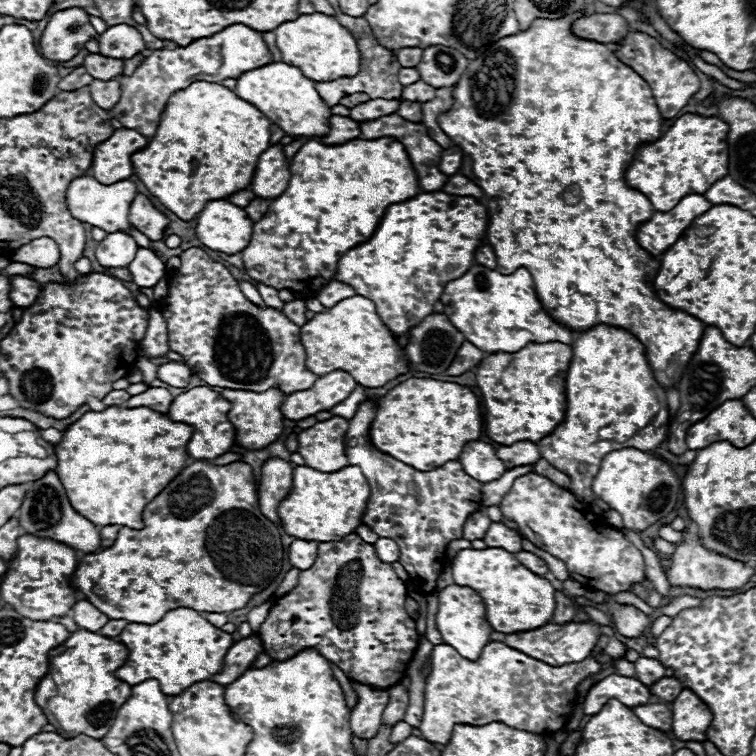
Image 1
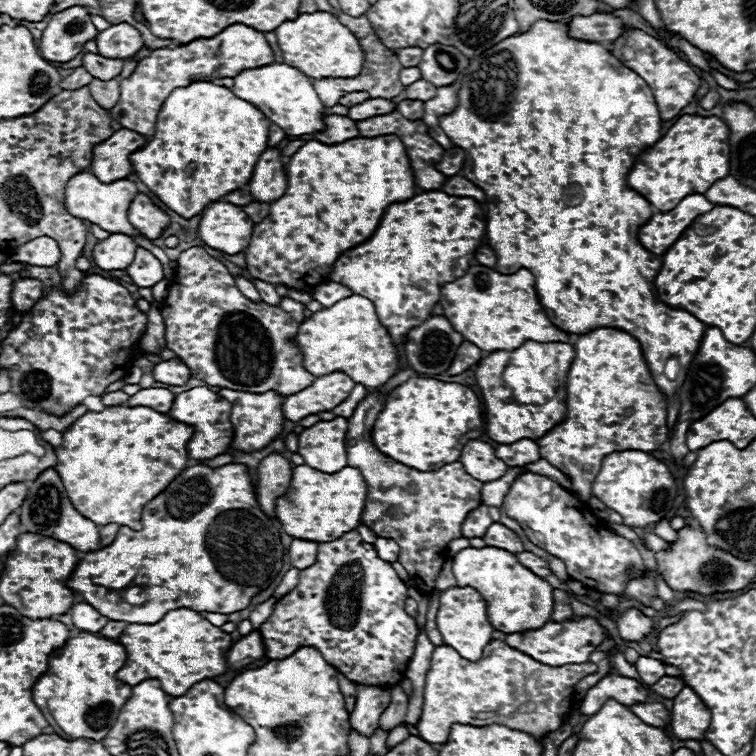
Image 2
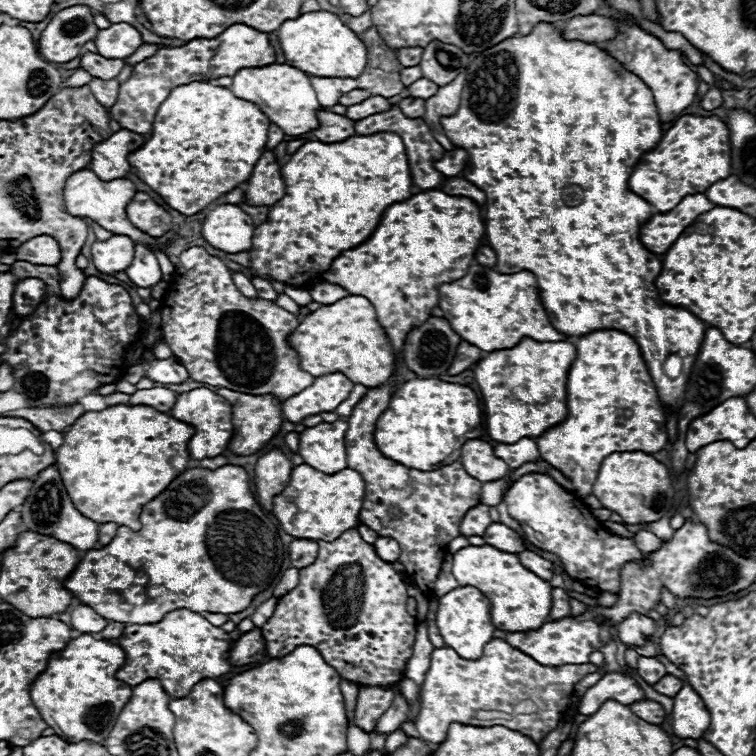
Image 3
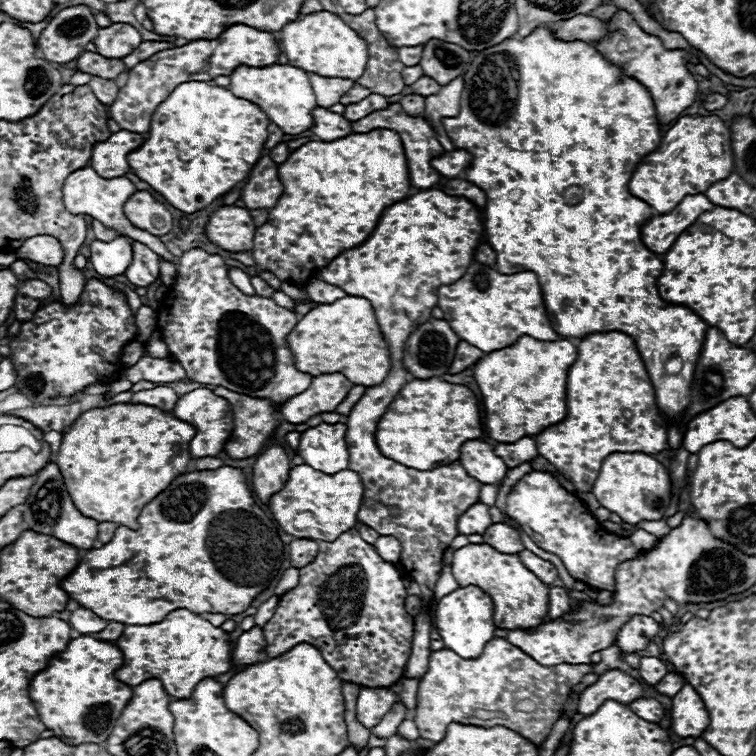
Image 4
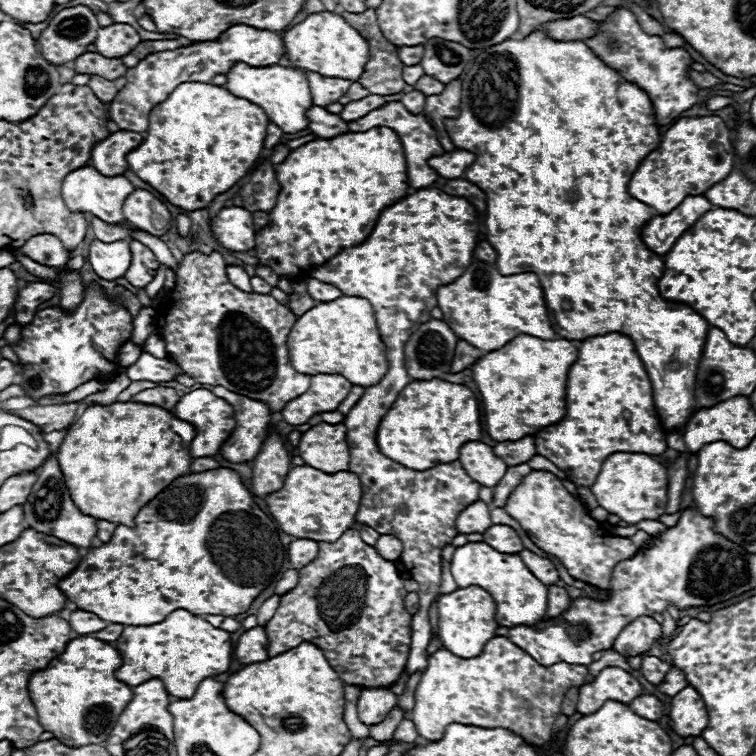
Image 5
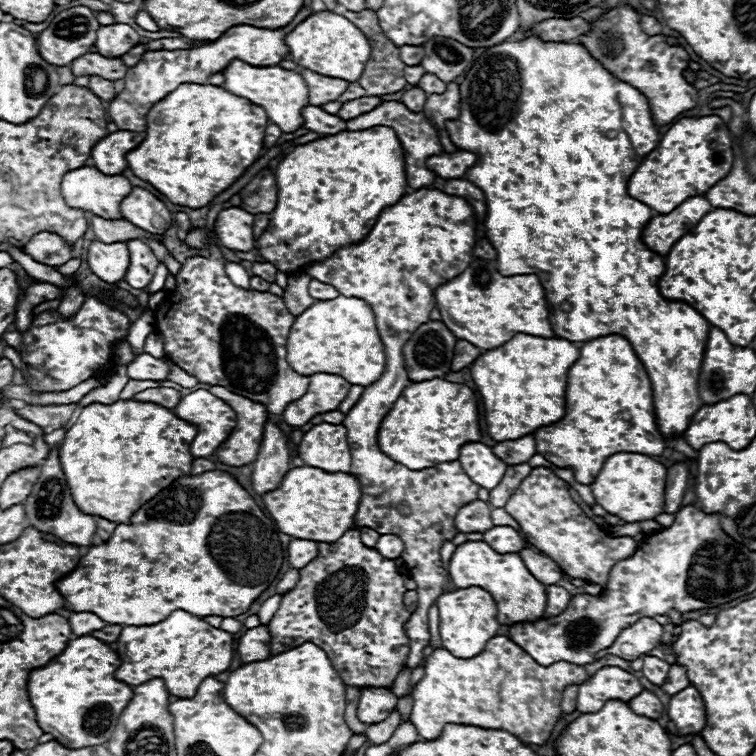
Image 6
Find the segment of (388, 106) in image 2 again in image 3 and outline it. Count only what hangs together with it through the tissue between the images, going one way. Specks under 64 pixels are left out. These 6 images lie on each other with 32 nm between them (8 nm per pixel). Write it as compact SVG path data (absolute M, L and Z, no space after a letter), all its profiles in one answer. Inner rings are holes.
M370 96L370 98L366 98L366 100L358 102L358 104L348 106L344 116L350 118L350 120L362 120L362 118L366 118L366 116L370 116L370 114L384 112L384 110L388 110L390 106L392 106L392 104L390 104L384 96Z

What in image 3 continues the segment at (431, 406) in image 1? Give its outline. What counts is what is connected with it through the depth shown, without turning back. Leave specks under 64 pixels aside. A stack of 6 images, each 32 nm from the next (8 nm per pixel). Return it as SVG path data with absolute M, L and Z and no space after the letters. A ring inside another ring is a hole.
M414 378L404 382L394 392L374 430L374 442L384 456L422 472L456 462L462 444L480 436L482 418L476 394L468 386L442 382L438 378Z

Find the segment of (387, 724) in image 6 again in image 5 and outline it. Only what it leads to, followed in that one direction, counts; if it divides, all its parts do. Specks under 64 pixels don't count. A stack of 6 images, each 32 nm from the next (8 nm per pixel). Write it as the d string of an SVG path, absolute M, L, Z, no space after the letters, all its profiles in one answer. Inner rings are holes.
M396 706L396 708L392 708L392 712L380 722L380 724L374 724L372 728L370 728L370 738L374 738L376 742L386 742L386 740L390 740L392 738L392 734L394 734L394 730L398 728L398 724L404 720L404 712Z

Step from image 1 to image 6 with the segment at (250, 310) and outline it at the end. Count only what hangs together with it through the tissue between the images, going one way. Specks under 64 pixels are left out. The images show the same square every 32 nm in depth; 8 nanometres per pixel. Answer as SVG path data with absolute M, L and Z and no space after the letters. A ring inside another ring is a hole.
M212 252L210 258L188 258L176 276L176 290L170 292L168 302L170 308L158 308L154 312L154 326L162 336L166 356L186 374L196 376L204 384L218 384L240 396L260 402L270 414L282 414L288 404L306 392L310 378L294 372L286 360L286 338L294 316L284 306L282 298L274 296L272 292L258 292L252 288L244 290L234 286L224 272L224 260L220 252Z

